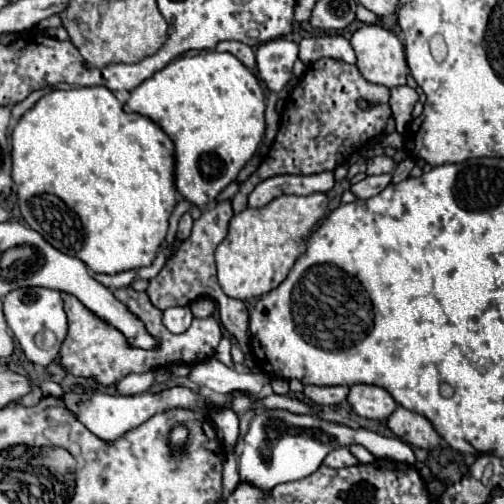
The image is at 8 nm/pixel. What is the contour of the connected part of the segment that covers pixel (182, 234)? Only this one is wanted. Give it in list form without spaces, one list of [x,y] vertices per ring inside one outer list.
[[[185,213],[179,221],[179,229],[177,229],[177,239],[183,241],[187,239],[187,235],[191,233],[191,227],[193,227],[193,219],[191,219],[191,213]]]

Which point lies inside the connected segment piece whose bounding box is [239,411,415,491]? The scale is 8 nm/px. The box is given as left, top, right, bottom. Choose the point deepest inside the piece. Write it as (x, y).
(279, 446)

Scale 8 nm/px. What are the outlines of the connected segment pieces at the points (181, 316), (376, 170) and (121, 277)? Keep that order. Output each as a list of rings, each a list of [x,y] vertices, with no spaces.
[[[189,305],[185,307],[169,307],[167,311],[163,311],[163,323],[171,333],[183,333],[193,321],[193,313],[189,309]]]
[[[377,155],[367,159],[367,175],[381,175],[381,173],[391,173],[395,167],[395,161],[387,155]]]
[[[123,271],[123,273],[115,273],[115,275],[99,275],[99,273],[95,273],[93,277],[101,285],[105,285],[107,289],[121,289],[121,287],[131,285],[131,281],[135,279],[135,275],[137,275],[137,271]]]

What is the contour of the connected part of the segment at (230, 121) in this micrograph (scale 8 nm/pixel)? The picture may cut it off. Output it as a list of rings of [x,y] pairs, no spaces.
[[[219,51],[171,61],[131,91],[125,111],[149,117],[167,133],[175,145],[175,189],[199,209],[205,209],[231,181],[237,179],[245,163],[257,153],[265,133],[265,95],[257,77],[231,53]]]

